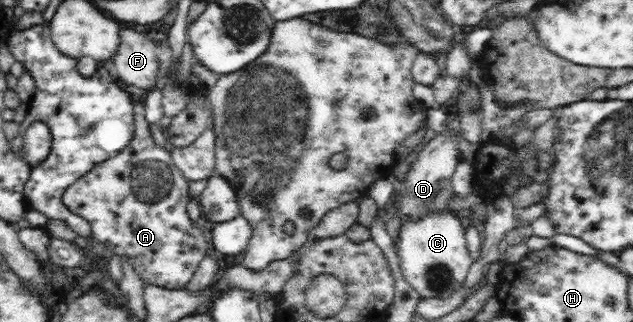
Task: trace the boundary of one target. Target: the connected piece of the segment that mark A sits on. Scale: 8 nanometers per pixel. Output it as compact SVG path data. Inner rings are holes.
M140 98L135 103L134 135L131 142L117 156L95 165L88 174L77 180L65 192L62 201L75 214L81 215L91 225L92 238L104 244L111 255L127 259L139 278L146 284L181 289L192 282L199 263L207 256L210 245L199 223L188 213L189 181L176 169L169 148L159 147L146 119L145 104Z

